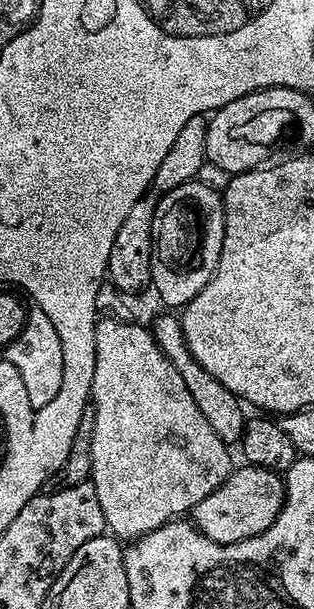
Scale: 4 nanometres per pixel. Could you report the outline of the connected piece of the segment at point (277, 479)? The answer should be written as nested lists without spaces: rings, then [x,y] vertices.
[[[240,465],[233,470],[214,493],[202,497],[190,512],[190,522],[215,543],[241,543],[255,535],[266,533],[278,517],[284,504],[284,480],[279,474],[265,467]]]

